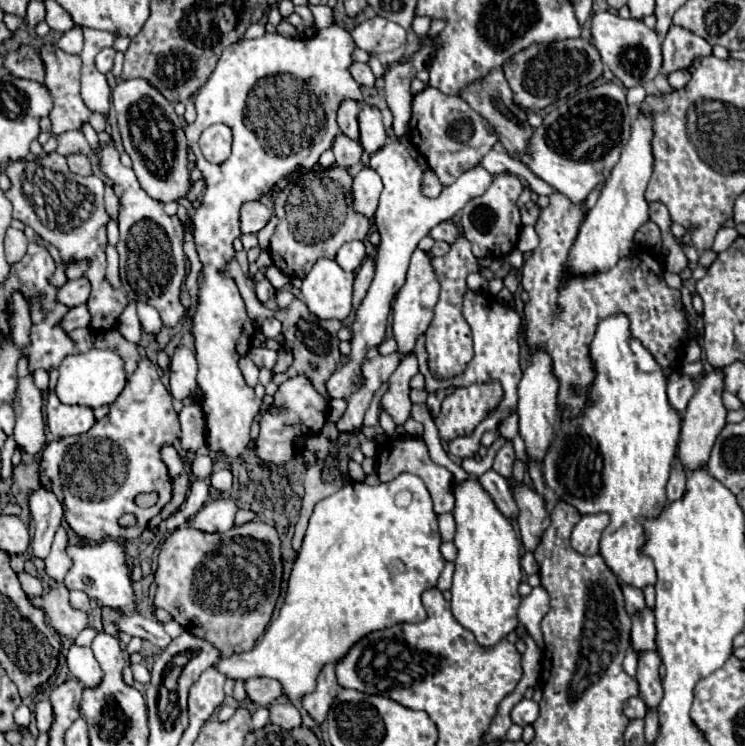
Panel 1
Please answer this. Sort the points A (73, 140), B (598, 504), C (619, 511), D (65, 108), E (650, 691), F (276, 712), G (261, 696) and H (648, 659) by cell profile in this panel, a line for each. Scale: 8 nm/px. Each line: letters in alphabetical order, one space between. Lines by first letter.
A
B C
D
E H
F
G

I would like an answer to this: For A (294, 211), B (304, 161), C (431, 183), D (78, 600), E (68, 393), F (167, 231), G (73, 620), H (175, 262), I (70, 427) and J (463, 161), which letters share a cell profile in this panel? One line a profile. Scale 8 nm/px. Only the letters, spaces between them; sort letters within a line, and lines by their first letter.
A
B
C
D
E
F H
G
I
J

